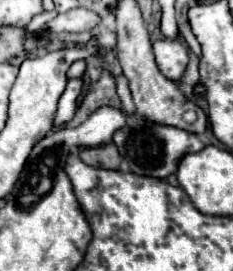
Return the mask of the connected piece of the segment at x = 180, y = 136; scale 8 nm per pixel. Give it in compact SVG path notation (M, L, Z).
M130 117L130 121L122 129L118 129L112 139L132 173L158 179L174 173L184 155L202 151L206 147L206 143L196 133L186 133L184 129L174 129L172 125L154 125L154 121L144 121L138 117Z

